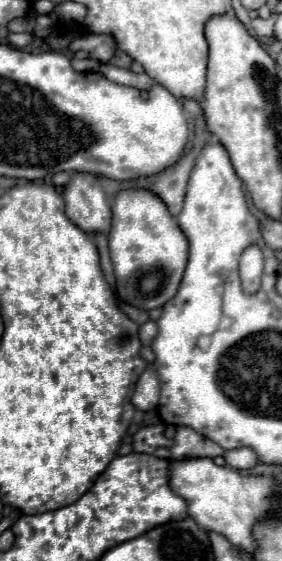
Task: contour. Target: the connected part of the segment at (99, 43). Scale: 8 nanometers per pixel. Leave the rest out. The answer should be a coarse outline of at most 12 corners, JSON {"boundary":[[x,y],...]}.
{"boundary":[[80,34],[70,50],[86,50],[94,60],[110,62],[116,44],[112,36]]}

